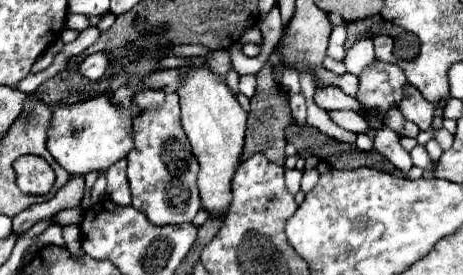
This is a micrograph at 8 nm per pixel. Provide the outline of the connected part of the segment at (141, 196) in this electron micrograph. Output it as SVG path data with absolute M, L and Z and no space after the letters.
M141 88L135 92L133 104L139 110L133 122L133 150L127 154L127 178L133 206L155 226L191 222L201 210L197 190L199 162L191 154L189 140L181 128L179 94Z

